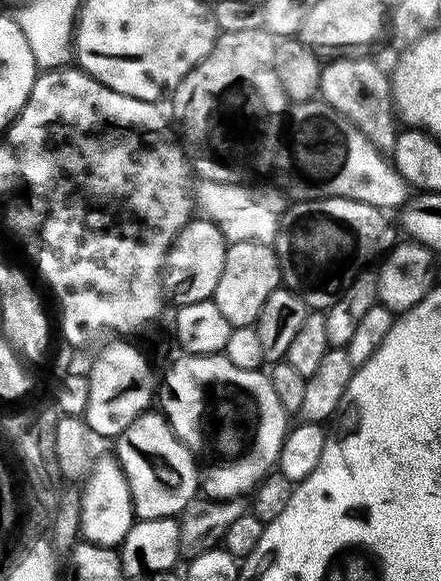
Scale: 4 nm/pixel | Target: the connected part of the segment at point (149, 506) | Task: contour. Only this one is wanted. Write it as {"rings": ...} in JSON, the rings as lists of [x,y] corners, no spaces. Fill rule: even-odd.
{"rings":[[[152,413],[140,414],[138,420],[134,420],[130,428],[126,428],[126,432],[122,432],[114,439],[114,446],[116,446],[114,457],[126,476],[126,484],[130,488],[132,497],[132,508],[137,519],[176,518],[193,505],[192,497],[195,496],[196,490],[198,494],[202,486],[202,470],[199,465],[196,467],[197,455],[180,442],[175,429],[168,425],[168,420],[163,413]]]}

